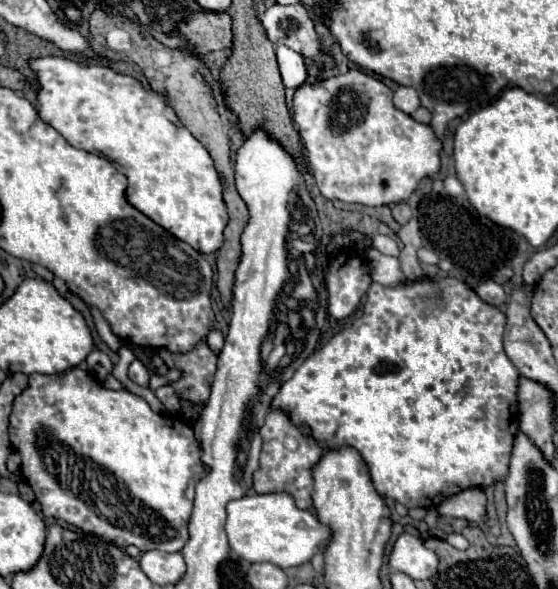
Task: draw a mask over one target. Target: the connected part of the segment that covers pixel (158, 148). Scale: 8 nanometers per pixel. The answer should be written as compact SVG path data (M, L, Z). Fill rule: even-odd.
M46 56L30 60L30 68L36 72L42 86L38 94L42 120L52 124L74 148L100 154L118 164L130 182L126 198L130 200L130 204L134 204L134 208L150 216L150 220L166 228L170 234L178 236L178 240L186 240L202 254L220 250L224 242L222 232L228 224L228 210L222 200L222 182L214 168L214 160L208 150L186 128L180 126L174 110L166 108L162 96L146 90L136 78L118 74L110 66L102 64L86 66L68 58Z

